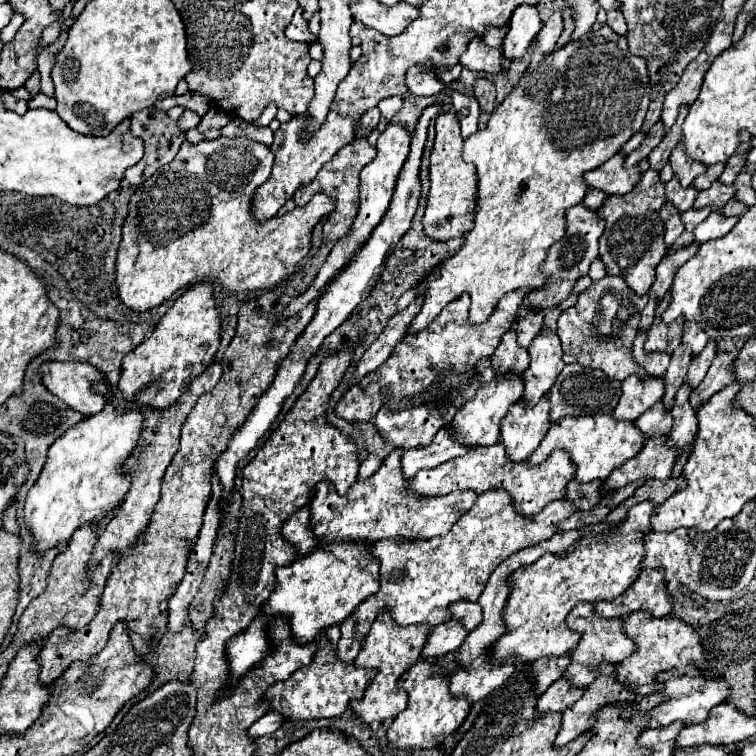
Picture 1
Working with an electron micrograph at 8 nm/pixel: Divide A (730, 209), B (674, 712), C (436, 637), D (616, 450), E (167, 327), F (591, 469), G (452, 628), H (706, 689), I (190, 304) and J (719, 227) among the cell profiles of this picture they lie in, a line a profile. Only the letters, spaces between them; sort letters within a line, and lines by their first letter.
A
B H
C G
D F
E I
J

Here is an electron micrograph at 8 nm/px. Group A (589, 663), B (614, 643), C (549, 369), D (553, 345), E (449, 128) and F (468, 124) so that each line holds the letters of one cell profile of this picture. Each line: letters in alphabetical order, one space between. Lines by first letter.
A B
C D
E
F

